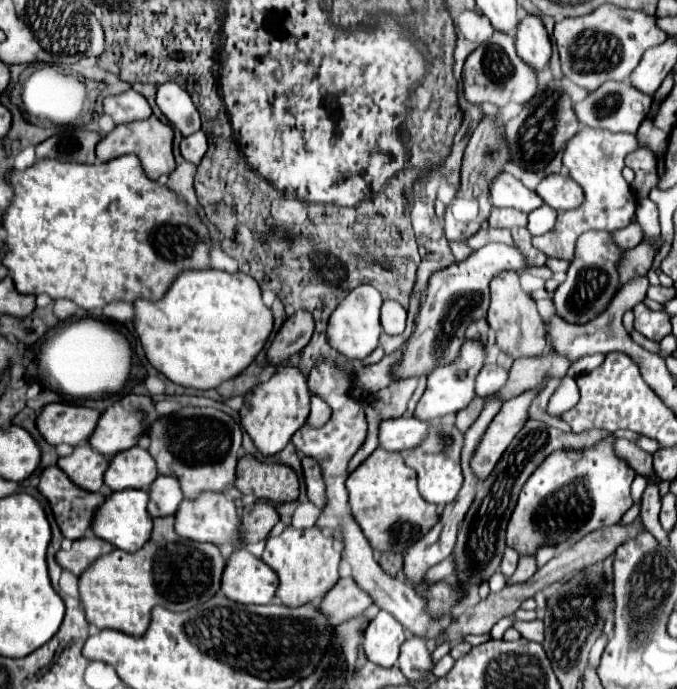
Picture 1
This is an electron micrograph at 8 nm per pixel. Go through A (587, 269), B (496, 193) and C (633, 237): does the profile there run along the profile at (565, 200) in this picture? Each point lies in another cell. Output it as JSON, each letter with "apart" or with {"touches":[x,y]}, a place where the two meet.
{"A":"apart","B":{"touches":[539,196]},"C":"apart"}

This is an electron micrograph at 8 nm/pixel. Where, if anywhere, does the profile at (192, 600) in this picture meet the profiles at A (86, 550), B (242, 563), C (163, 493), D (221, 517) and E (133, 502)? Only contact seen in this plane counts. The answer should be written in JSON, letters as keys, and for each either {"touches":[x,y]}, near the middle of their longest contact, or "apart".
{"A":{"touches":[95,562]},"B":{"touches":[223,573]},"C":{"touches":[165,515]},"D":{"touches":[193,539]},"E":{"touches":[143,545]}}

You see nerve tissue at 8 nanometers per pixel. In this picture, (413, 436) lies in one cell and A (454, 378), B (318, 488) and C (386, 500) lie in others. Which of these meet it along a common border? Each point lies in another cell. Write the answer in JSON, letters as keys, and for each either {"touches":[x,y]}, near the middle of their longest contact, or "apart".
{"A":{"touches":[420,418]},"B":"apart","C":{"touches":[391,450]}}

